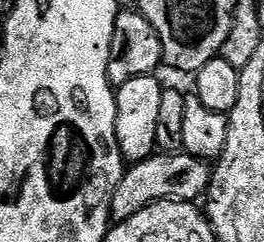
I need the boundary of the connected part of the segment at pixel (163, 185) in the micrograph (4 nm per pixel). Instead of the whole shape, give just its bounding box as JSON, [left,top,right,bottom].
[109,153,211,223]

